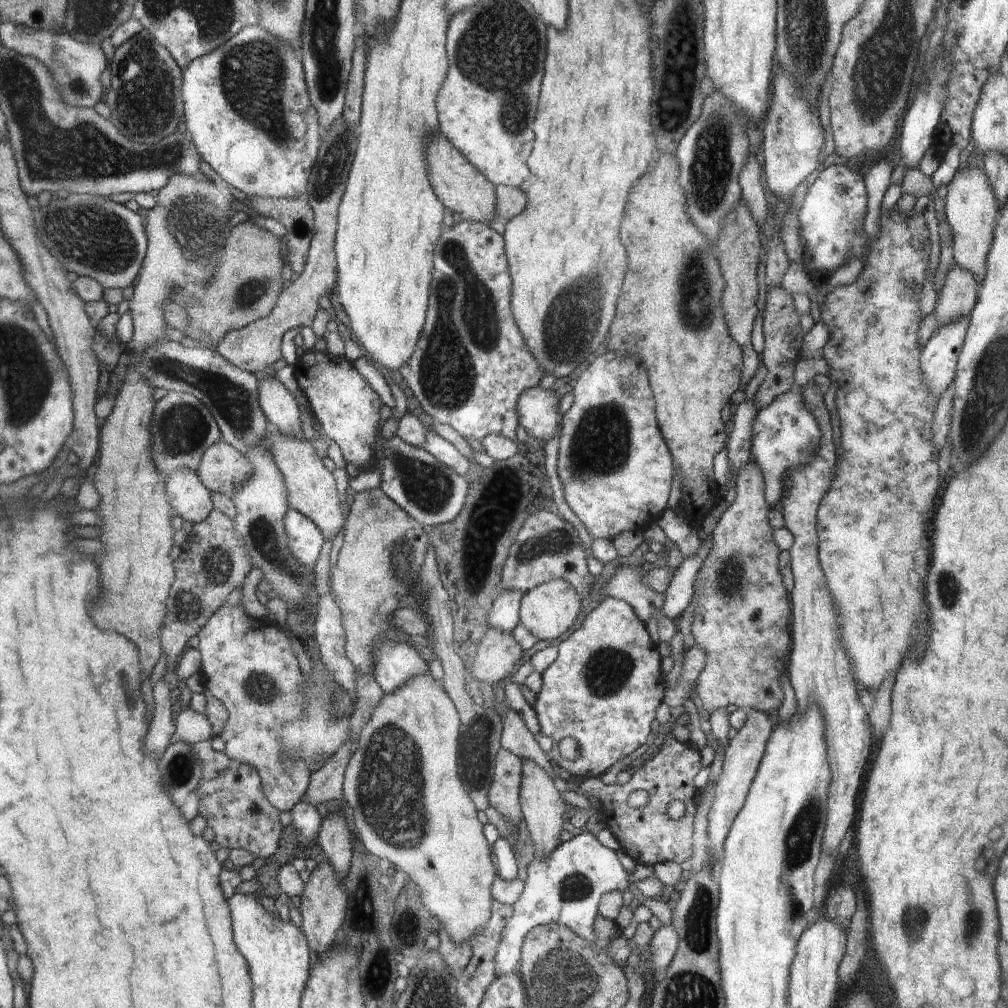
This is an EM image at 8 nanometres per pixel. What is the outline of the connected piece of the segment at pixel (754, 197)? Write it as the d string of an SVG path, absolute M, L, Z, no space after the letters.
M754 155L747 156L747 163L739 174L739 185L753 217L756 217L756 220L759 220L763 226L769 211L768 200L762 185L762 168Z

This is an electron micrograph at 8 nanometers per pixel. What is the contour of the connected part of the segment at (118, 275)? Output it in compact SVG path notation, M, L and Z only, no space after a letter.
M90 193L45 198L36 203L35 207L35 219L41 239L51 250L51 253L56 256L57 260L65 264L68 272L76 272L76 274L80 274L80 277L95 278L105 288L123 289L136 284L136 280L140 278L150 247L146 212L142 209L130 210L125 203L110 200L109 197L104 195L91 195Z

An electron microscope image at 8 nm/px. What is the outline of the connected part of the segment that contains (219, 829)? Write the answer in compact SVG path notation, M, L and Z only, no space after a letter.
M212 739L192 746L205 762L200 813L207 820L206 826L215 833L215 841L223 848L244 848L252 852L256 860L264 860L274 854L283 826L279 810L266 798L258 771L252 765L233 760L226 752L214 750Z

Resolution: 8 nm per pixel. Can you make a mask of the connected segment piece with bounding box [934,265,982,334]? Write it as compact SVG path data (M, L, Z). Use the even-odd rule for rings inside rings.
M960 265L953 266L946 274L945 283L935 304L936 326L934 334L940 327L946 327L950 321L968 315L979 298L982 282L968 269Z

